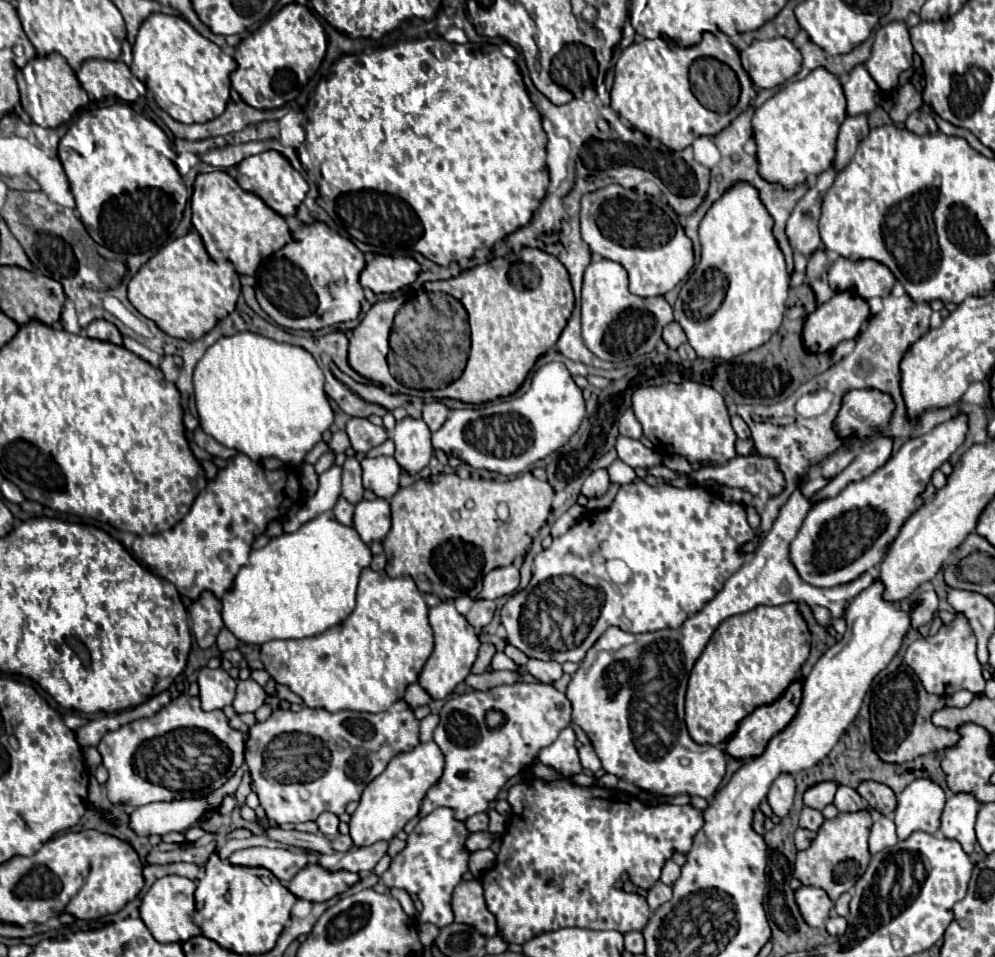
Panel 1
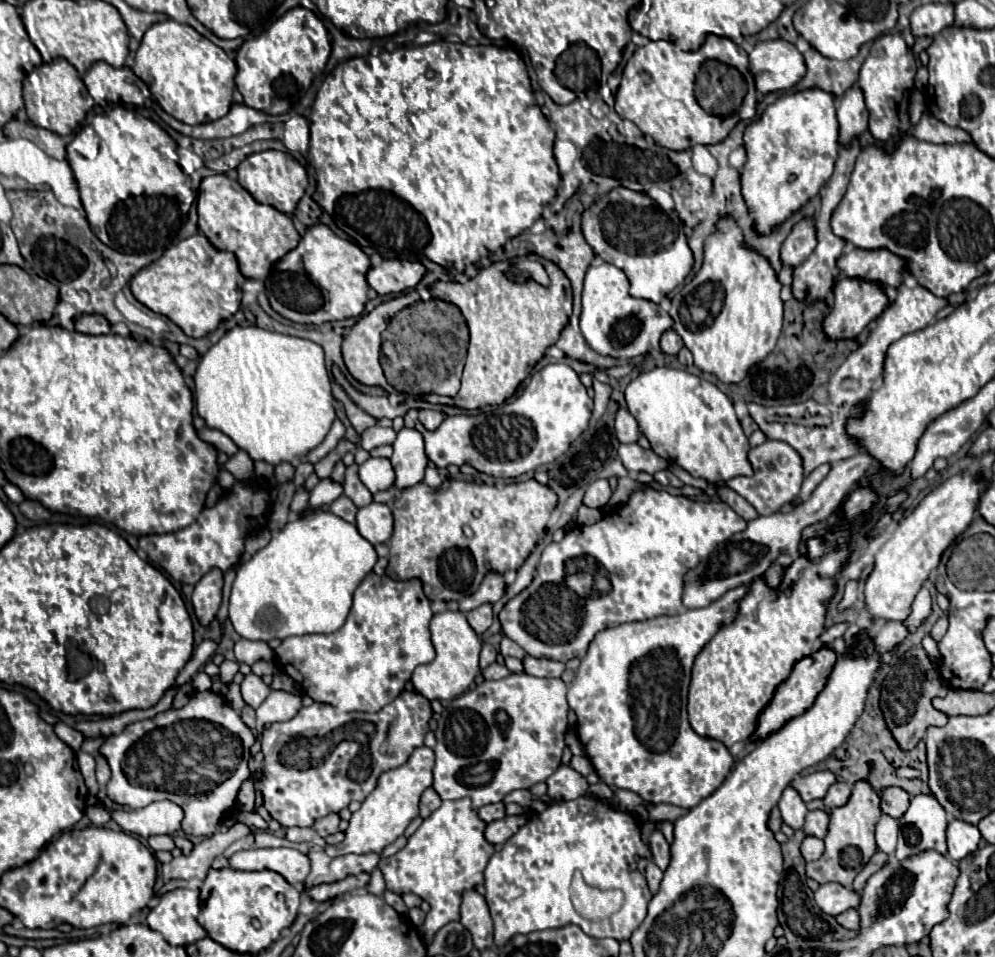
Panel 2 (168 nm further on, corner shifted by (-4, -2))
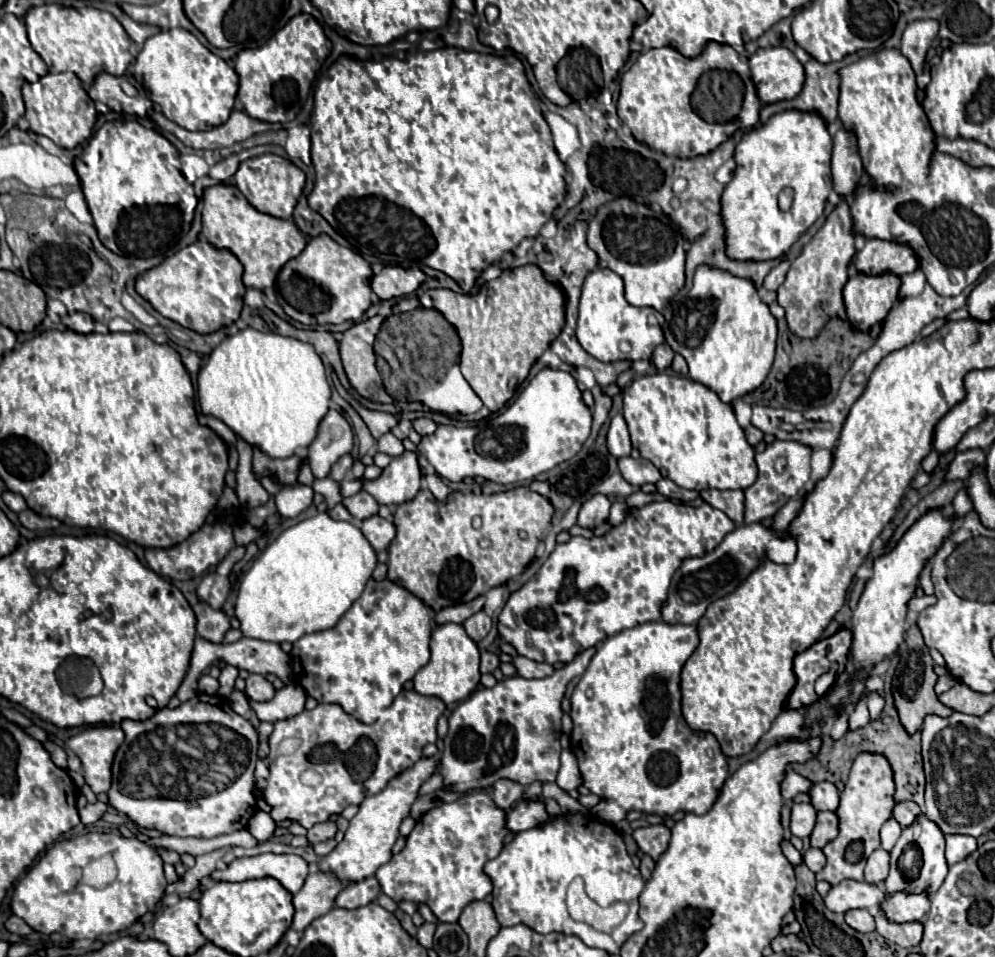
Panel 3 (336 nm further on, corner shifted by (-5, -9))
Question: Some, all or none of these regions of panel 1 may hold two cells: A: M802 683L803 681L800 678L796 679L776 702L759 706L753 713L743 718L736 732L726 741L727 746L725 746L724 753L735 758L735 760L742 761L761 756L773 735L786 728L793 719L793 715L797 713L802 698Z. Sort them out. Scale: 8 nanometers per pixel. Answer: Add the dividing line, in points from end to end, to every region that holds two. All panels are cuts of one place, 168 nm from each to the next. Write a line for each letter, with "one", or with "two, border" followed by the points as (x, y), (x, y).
A: one

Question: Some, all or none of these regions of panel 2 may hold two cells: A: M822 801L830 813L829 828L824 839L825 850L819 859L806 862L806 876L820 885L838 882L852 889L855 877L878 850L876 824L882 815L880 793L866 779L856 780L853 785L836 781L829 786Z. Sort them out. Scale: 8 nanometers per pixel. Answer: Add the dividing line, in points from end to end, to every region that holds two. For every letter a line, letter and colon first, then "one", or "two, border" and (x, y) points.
A: two, border (852, 785), (846, 802), (834, 807), (829, 812)

